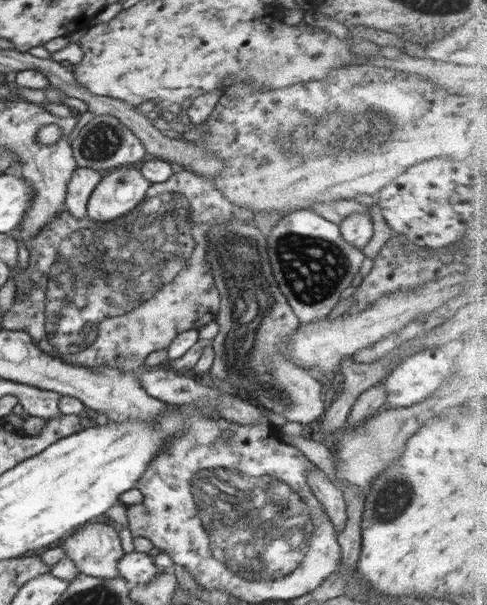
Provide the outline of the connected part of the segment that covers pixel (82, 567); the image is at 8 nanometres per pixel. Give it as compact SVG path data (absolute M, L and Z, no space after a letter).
M83 525L65 540L60 540L59 546L81 574L106 580L122 578L118 573L118 562L124 558L125 552L111 525Z

